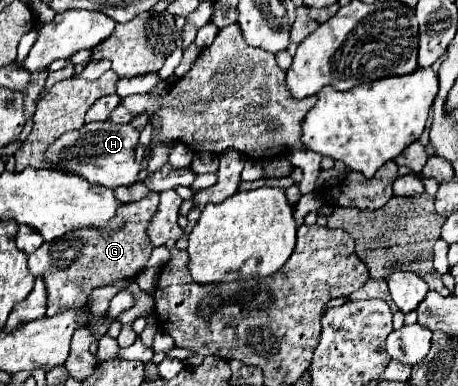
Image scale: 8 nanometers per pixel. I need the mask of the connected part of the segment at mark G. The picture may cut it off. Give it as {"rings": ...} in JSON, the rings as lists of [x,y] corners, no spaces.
{"rings":[[[150,192],[144,200],[122,204],[118,218],[114,218],[114,230],[76,230],[58,238],[58,242],[44,242],[36,252],[30,254],[28,266],[34,276],[42,276],[48,288],[48,310],[46,316],[60,312],[62,308],[86,306],[88,296],[94,288],[114,284],[116,280],[134,278],[150,258],[152,246],[146,238],[146,226],[150,216],[158,208],[158,192]]]}

